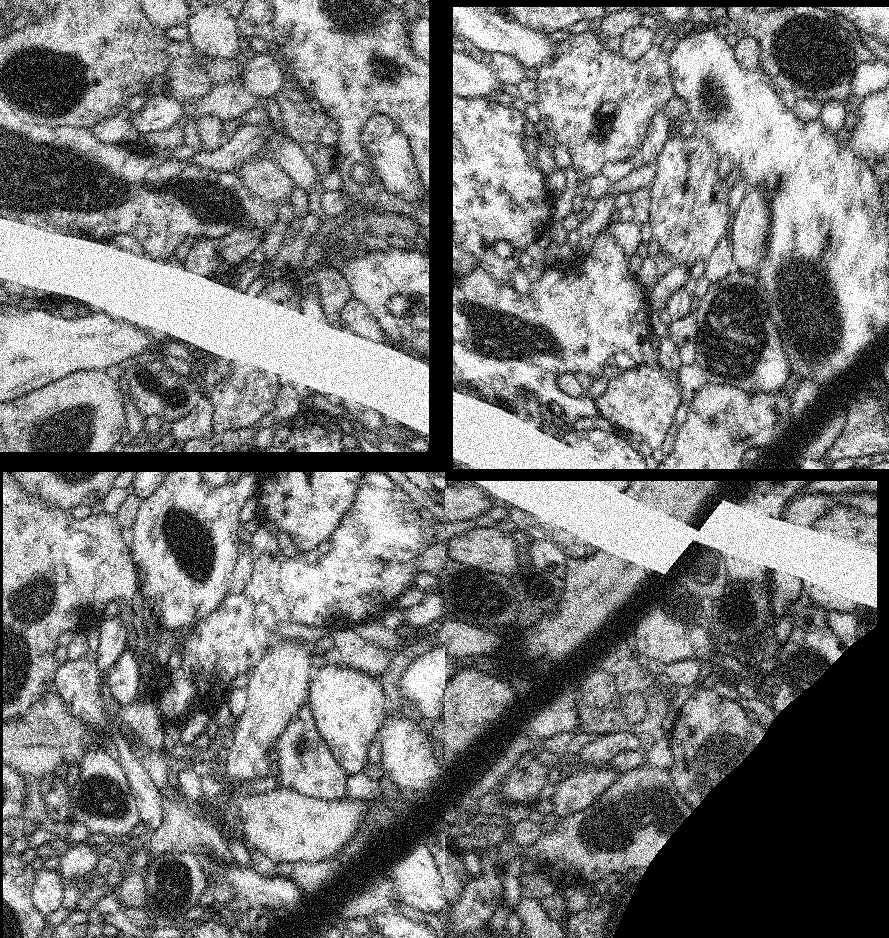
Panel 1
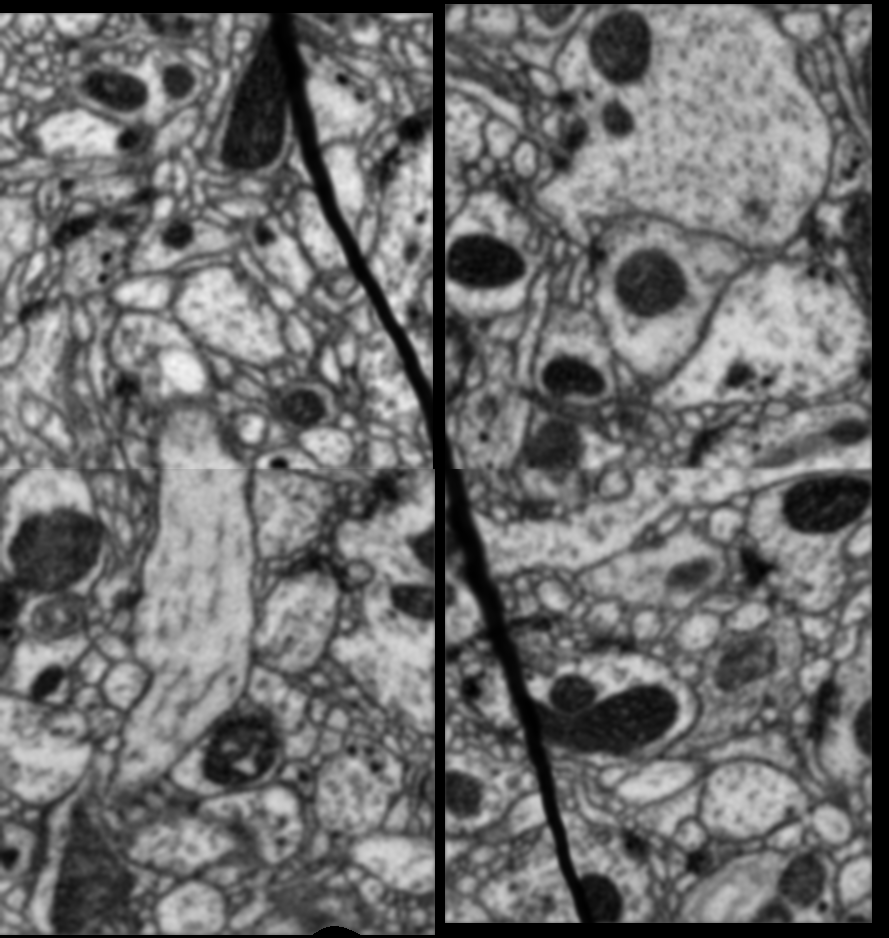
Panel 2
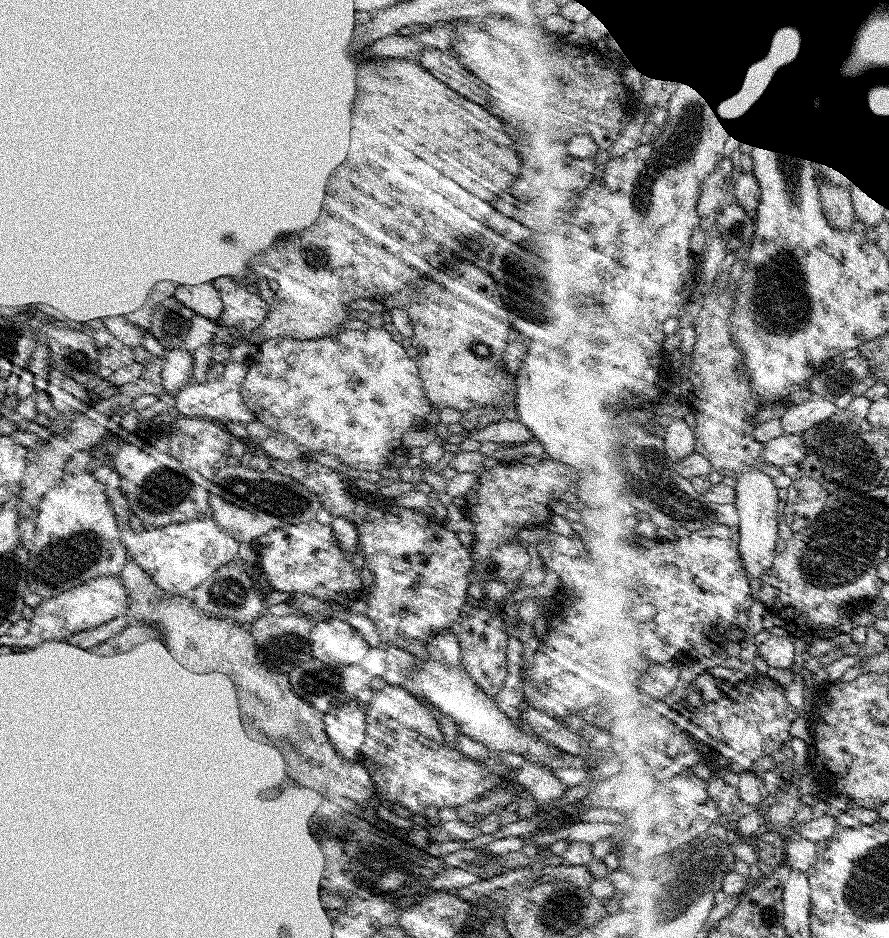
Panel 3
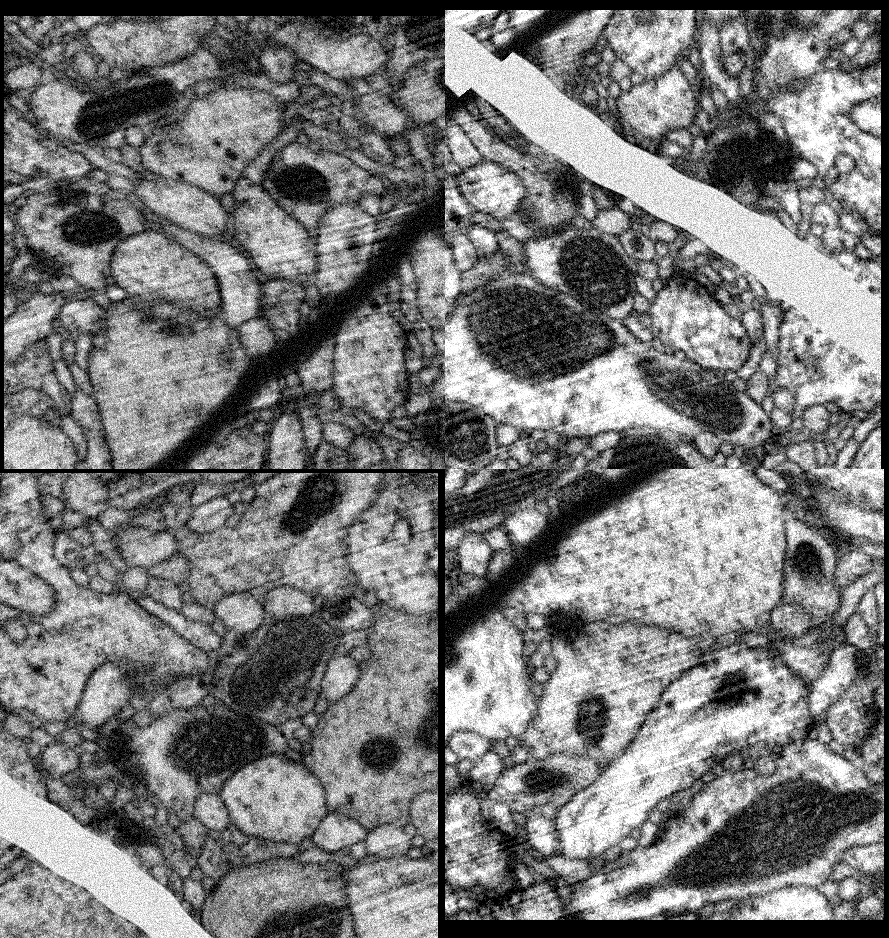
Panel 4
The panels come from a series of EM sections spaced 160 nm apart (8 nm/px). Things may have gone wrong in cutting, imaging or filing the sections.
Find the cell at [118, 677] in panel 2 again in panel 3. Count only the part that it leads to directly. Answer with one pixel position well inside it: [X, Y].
[435, 922]

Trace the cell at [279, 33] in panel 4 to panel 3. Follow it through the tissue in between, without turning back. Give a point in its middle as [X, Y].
[115, 353]

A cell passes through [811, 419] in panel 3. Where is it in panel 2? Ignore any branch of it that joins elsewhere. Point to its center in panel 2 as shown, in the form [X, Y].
[750, 617]

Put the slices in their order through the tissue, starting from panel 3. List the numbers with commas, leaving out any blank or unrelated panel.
3, 4, 1, 2

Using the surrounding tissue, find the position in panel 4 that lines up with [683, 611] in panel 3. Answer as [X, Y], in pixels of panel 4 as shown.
[21, 648]

